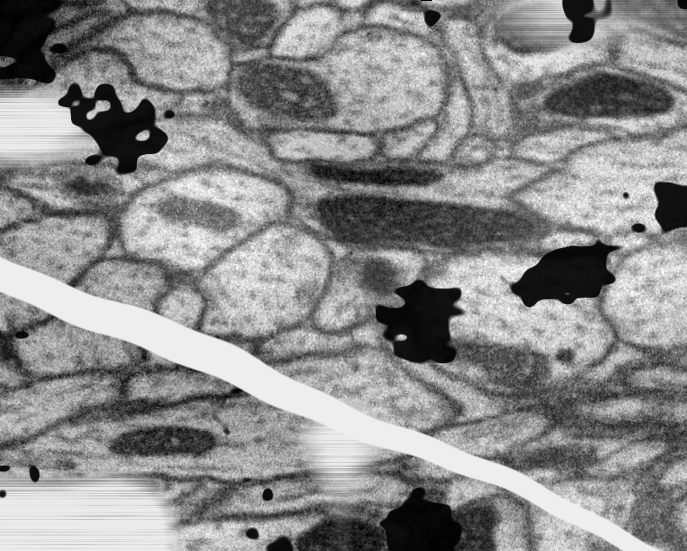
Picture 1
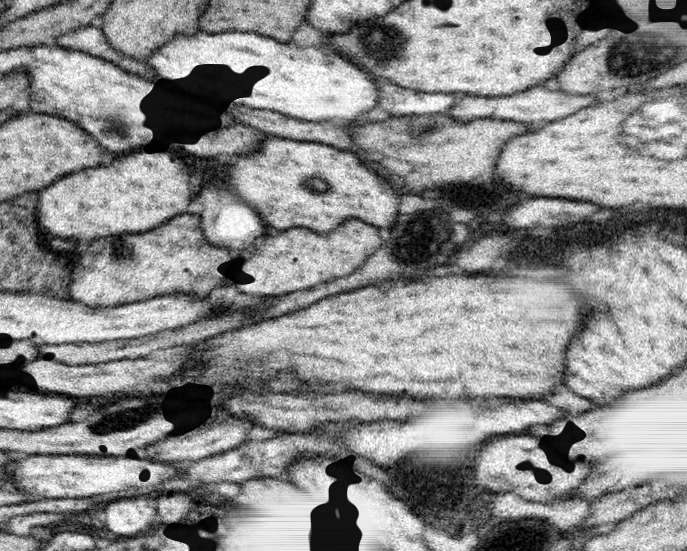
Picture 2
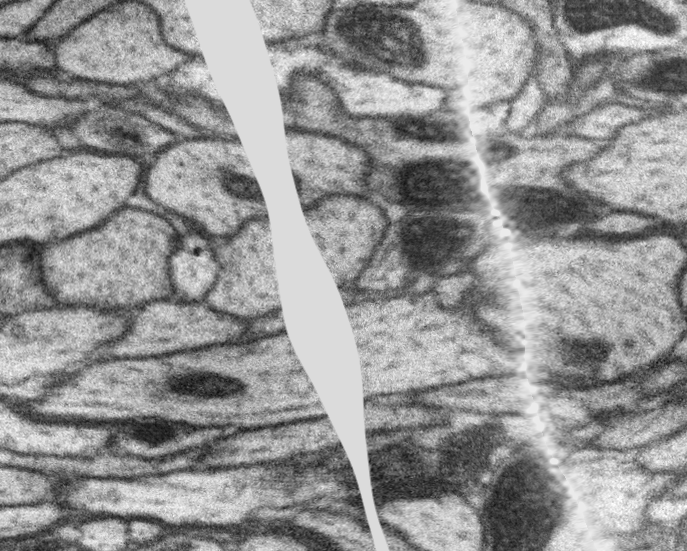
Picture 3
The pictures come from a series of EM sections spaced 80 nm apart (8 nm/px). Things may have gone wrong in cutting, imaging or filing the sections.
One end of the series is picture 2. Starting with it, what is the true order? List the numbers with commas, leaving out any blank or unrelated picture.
2, 3, 1

